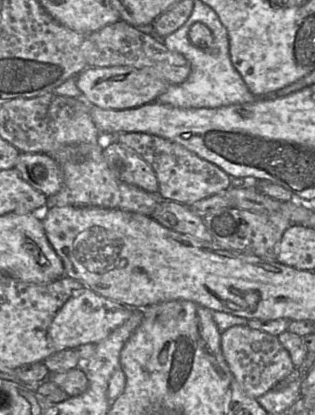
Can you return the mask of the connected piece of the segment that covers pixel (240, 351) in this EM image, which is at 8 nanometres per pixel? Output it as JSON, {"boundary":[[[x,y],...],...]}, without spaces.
{"boundary":[[[234,325],[221,332],[221,351],[238,384],[255,399],[273,389],[295,369],[288,351],[277,336],[247,325]]]}

